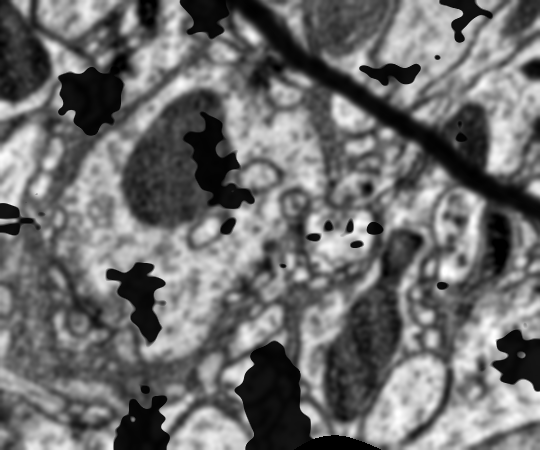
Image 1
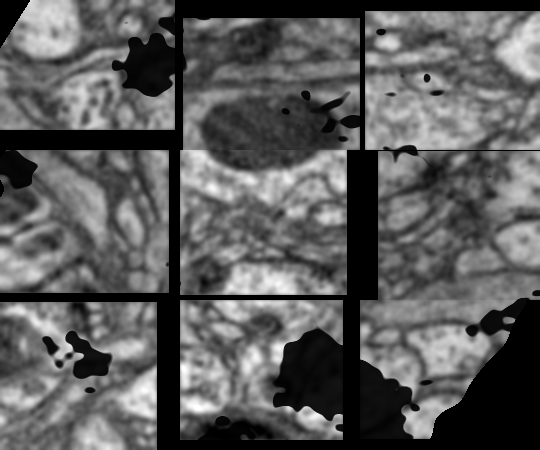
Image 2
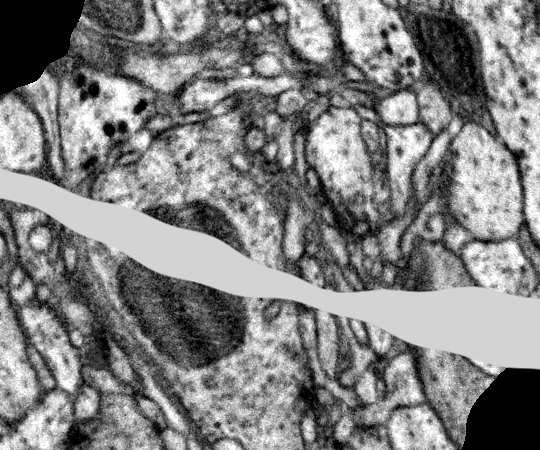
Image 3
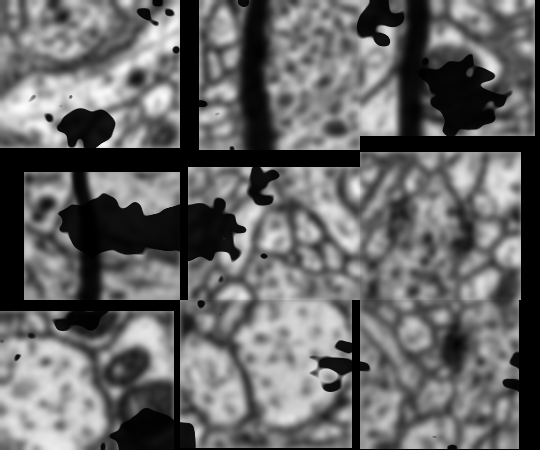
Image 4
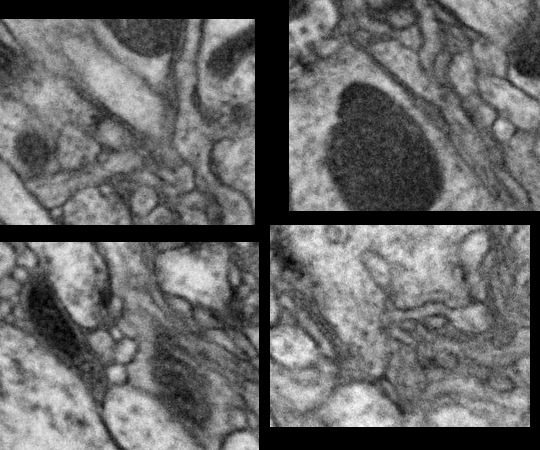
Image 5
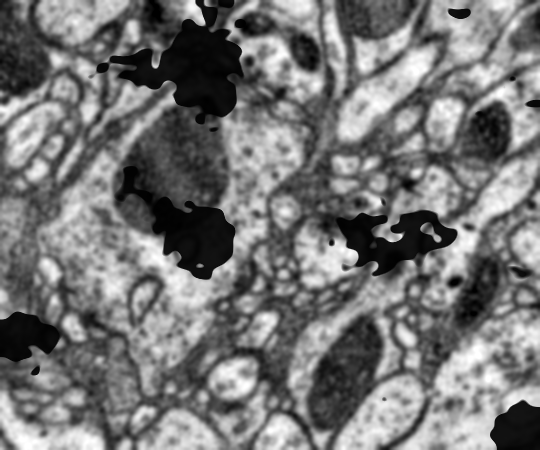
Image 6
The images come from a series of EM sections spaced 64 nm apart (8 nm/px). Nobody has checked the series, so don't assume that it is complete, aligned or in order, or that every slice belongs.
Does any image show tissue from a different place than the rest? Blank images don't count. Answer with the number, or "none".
4

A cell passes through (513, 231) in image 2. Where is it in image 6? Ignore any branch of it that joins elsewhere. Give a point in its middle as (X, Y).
(180, 438)

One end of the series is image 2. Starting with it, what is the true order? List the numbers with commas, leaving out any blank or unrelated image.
2, 3, 5, 6, 1

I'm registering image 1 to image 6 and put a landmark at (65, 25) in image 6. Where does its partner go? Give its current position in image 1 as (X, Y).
(62, 25)

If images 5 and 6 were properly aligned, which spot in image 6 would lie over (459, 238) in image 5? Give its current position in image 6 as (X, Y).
(69, 262)

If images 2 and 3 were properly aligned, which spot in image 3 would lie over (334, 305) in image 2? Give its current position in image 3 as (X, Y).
(398, 217)

